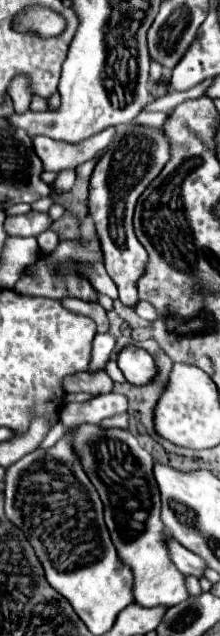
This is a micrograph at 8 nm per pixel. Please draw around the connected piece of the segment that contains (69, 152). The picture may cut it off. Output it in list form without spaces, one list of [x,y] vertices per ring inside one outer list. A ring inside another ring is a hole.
[[[106,128],[90,138],[86,138],[80,144],[68,144],[62,140],[52,140],[46,136],[36,136],[33,139],[33,146],[36,148],[38,158],[42,160],[45,171],[60,172],[64,168],[76,168],[82,162],[94,158],[100,150],[104,150],[112,138],[114,128]]]

